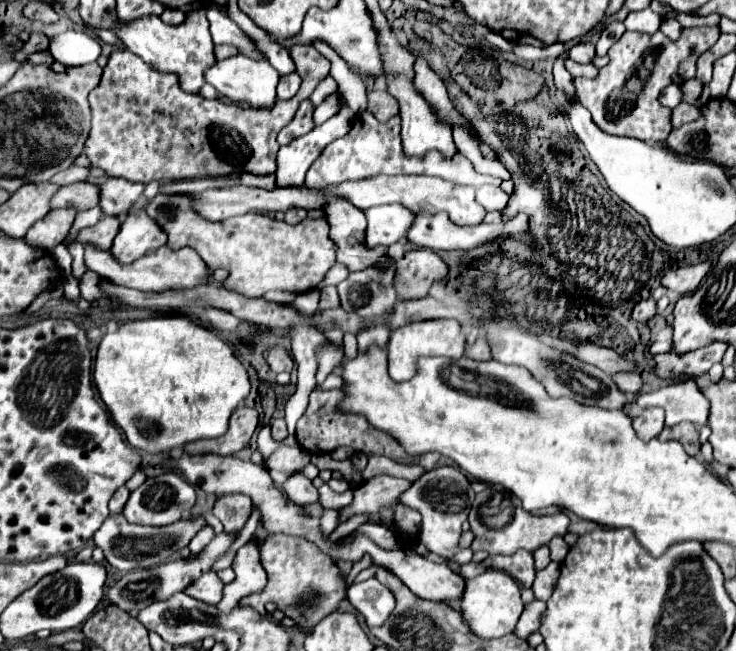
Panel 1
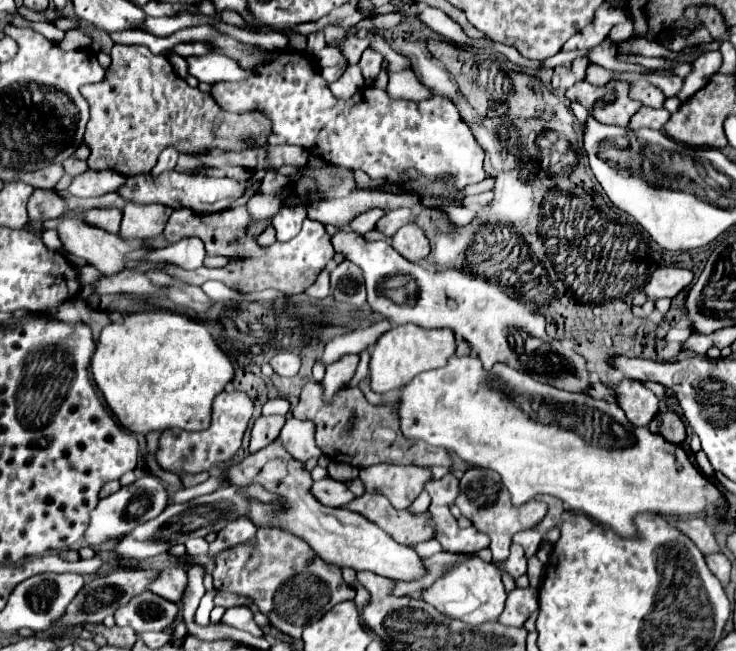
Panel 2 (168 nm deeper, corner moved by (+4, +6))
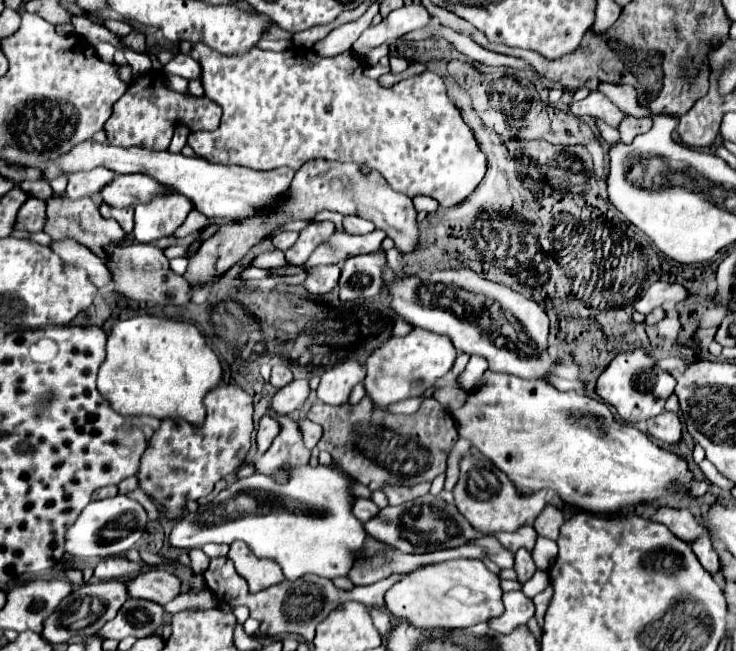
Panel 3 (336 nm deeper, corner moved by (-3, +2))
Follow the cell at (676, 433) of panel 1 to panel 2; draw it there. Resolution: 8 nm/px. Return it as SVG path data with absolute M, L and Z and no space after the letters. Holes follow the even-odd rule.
M662 409L654 417L654 421L650 423L650 429L654 433L660 433L662 437L666 437L666 441L670 441L674 445L680 445L684 441L684 437L686 437L682 419L674 411L668 411L668 409Z

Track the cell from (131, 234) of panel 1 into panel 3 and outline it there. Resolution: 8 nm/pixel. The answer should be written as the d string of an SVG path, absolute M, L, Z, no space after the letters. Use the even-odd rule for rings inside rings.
M181 193L155 197L147 205L137 205L133 235L139 243L153 243L169 237L177 231L177 227L181 227L191 209L191 201Z

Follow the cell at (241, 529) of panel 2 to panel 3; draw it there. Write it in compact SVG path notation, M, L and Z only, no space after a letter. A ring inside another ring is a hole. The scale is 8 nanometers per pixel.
M241 541L231 543L229 559L235 563L237 573L241 573L241 577L247 579L253 593L283 581L283 571L277 565L277 561L255 557L253 551Z

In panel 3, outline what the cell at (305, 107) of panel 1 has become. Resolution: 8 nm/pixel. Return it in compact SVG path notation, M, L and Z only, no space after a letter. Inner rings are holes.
M181 41L179 51L201 63L201 67L203 67L201 83L205 87L205 95L211 101L215 101L217 105L223 107L223 117L221 117L221 125L219 125L217 131L195 131L195 133L189 135L189 145L193 147L193 151L199 157L209 159L211 163L237 163L237 165L245 165L245 167L251 167L251 169L265 169L267 171L267 169L277 169L277 167L283 167L283 165L287 165L291 169L299 169L305 161L317 159L317 157L319 159L329 159L329 161L341 161L341 163L355 161L355 163L363 163L363 165L367 165L371 169L381 171L385 181L391 185L393 191L405 193L407 197L429 195L429 197L437 199L441 207L451 207L451 205L461 203L481 183L481 179L483 179L483 175L487 171L487 155L481 151L471 127L463 121L461 111L447 97L443 79L439 75L431 73L431 71L419 73L415 77L403 79L401 83L395 83L389 89L383 89L383 87L379 87L379 83L375 79L367 79L363 75L363 69L367 67L367 61L363 57L359 57L357 53L351 53L351 51L335 55L335 57L319 57L313 49L303 49L303 47L289 47L289 49L281 51L281 53L263 51L263 49L253 47L247 53L223 55L223 53L217 53L215 49L211 49L209 45L205 45L205 43L193 43L193 41Z

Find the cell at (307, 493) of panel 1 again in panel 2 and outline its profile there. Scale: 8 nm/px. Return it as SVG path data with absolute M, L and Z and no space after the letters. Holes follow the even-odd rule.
M332 477L316 481L312 485L312 493L326 507L344 507L354 499L354 493L350 493L350 489L344 483L334 481Z

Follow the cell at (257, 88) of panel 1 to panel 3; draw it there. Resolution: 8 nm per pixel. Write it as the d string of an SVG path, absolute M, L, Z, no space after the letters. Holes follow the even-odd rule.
M177 53L165 67L163 67L165 73L171 73L171 75L179 75L179 77L185 77L185 79L201 79L201 65L191 59L189 55L183 55L183 53Z

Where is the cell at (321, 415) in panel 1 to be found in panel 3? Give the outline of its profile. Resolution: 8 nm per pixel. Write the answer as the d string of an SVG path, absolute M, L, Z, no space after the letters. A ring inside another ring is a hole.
M369 397L357 405L345 403L331 407L325 403L313 405L305 417L323 427L319 449L327 451L333 461L355 481L367 485L371 491L381 489L385 481L397 485L415 485L421 481L433 481L447 471L447 457L457 443L457 431L453 431L451 413L435 399L425 397L421 407L413 415L393 415L377 407Z

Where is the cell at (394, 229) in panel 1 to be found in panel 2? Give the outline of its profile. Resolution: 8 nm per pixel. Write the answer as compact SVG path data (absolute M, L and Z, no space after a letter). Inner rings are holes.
M368 209L364 213L360 213L358 217L354 217L350 223L348 223L348 229L354 229L354 233L368 233L374 229L376 221L384 215L386 211L384 209Z

